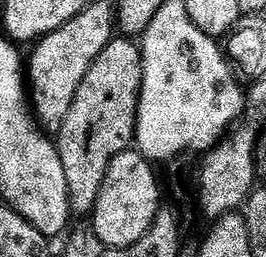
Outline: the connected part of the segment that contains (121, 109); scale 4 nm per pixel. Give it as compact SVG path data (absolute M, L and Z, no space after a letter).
M113 38L109 45L95 58L87 70L86 77L78 86L78 92L67 110L65 119L60 121L61 128L55 135L57 153L63 162L63 170L69 187L69 199L72 207L88 213L93 207L99 186L103 184L107 166L115 154L126 151L133 137L133 125L136 123L137 96L141 92L141 49L132 39Z

